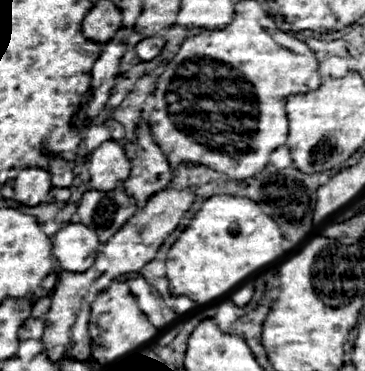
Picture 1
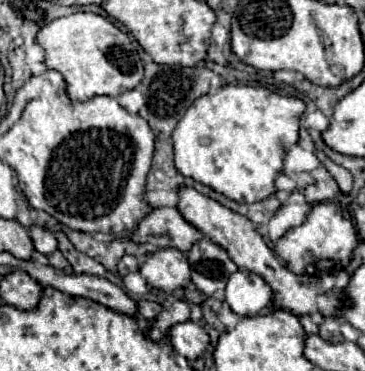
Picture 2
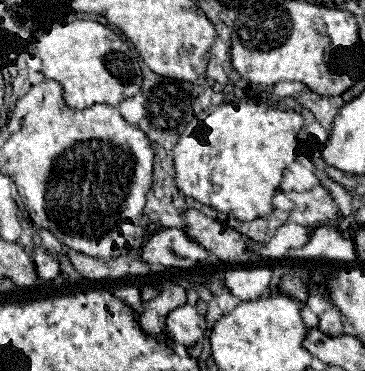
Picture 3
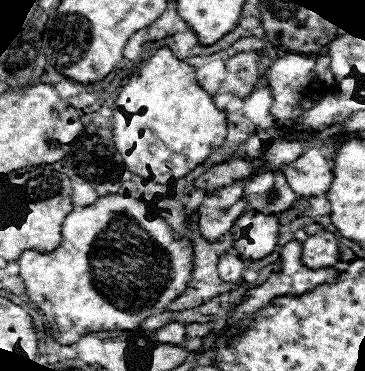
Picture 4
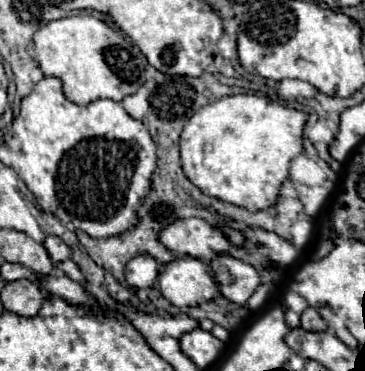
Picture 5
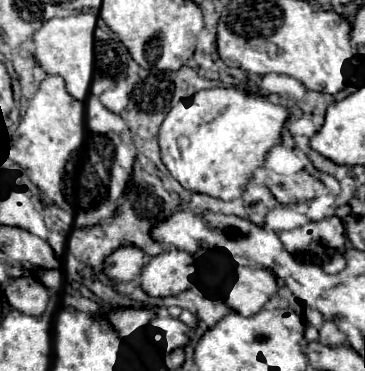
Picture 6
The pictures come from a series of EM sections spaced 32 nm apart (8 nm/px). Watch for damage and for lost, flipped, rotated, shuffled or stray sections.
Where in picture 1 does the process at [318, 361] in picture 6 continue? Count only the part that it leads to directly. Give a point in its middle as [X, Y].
[3, 325]

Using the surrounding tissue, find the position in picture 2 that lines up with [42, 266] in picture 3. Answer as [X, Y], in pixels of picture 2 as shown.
[40, 242]

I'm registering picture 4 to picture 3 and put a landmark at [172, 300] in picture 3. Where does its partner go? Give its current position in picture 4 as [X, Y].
[294, 252]

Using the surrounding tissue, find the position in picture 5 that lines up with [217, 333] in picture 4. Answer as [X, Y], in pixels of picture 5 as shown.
[76, 288]

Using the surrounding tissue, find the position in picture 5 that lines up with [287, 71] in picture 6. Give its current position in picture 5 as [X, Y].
[301, 77]

